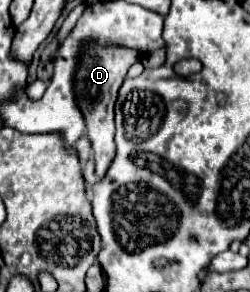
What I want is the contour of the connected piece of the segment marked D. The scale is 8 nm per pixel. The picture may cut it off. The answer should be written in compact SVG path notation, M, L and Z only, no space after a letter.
M91 47L91 51L83 51L77 79L75 79L75 95L77 103L85 115L87 123L87 137L93 143L95 149L95 171L101 179L111 163L111 157L115 157L115 121L113 121L113 107L117 99L117 91L123 85L129 67L139 61L141 57L135 55L135 51L123 51L123 47Z

